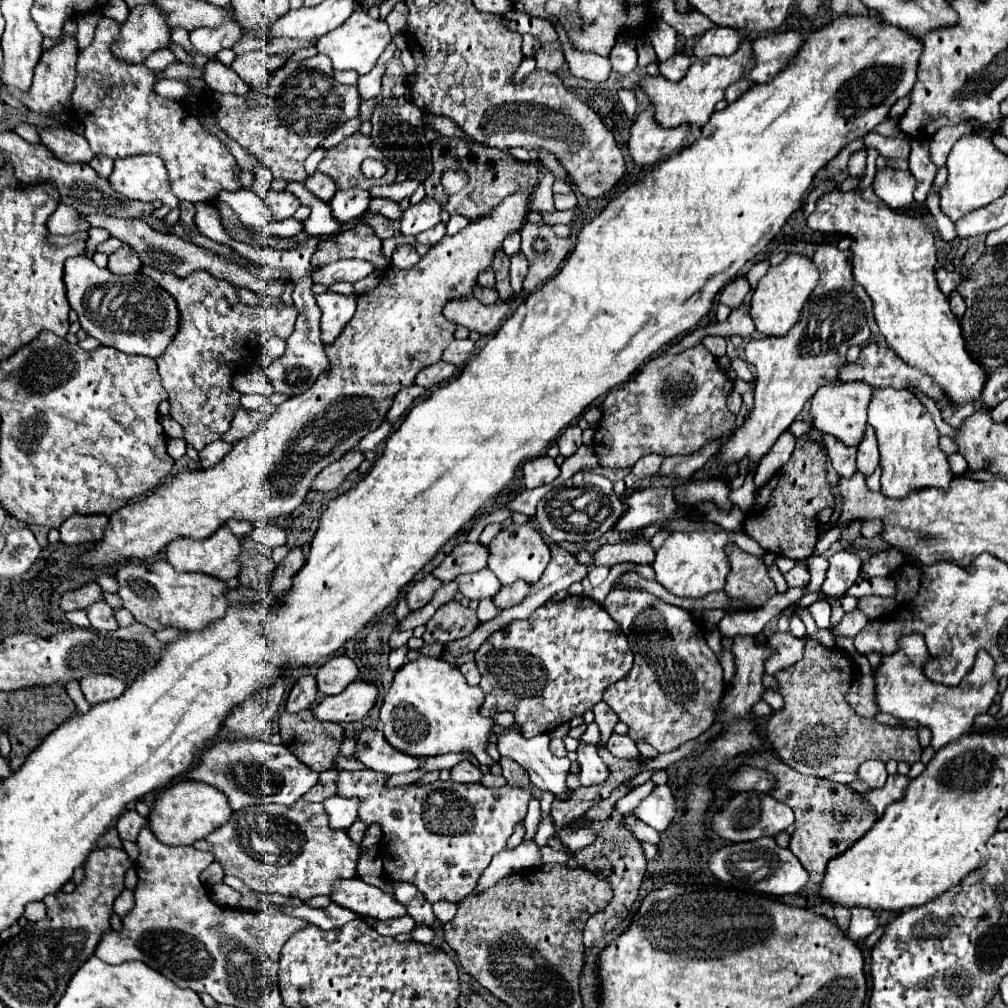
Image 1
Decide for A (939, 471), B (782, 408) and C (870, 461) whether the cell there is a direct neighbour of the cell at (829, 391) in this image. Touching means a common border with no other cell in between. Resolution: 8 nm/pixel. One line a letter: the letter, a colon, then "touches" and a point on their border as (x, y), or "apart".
A: touches (867, 405)
B: touches (820, 386)
C: touches (863, 435)

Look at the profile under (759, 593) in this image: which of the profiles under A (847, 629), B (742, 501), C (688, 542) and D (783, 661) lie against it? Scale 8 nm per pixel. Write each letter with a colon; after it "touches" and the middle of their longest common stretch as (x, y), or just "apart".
A: apart
B: apart
C: touches (729, 565)
D: apart

